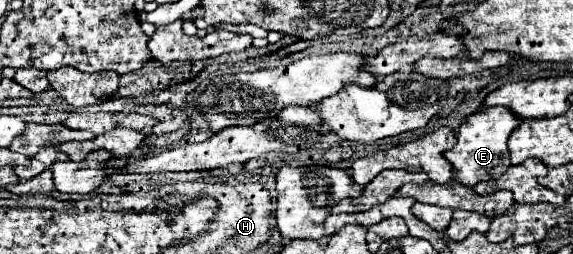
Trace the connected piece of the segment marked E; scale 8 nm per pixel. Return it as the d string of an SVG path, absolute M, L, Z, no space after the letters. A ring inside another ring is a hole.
M485 107L483 111L469 115L457 131L457 145L451 151L445 151L445 159L453 165L453 177L469 187L475 187L479 181L499 179L505 173L505 163L511 163L507 139L519 125L521 119L515 117L507 107Z

